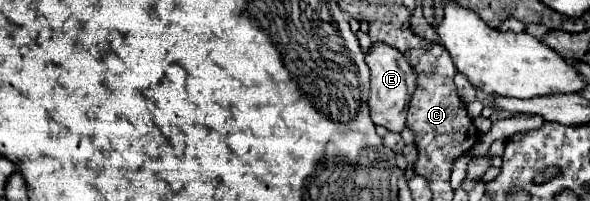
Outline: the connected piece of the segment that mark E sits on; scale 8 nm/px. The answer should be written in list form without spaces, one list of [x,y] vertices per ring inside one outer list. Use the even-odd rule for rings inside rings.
[[[375,41],[369,51],[365,53],[365,61],[371,69],[371,95],[369,95],[369,105],[371,105],[371,113],[373,113],[373,121],[377,125],[387,127],[389,131],[397,131],[401,133],[405,127],[405,119],[407,119],[407,107],[415,89],[415,73],[411,69],[411,65],[405,61],[405,57],[381,43]]]

